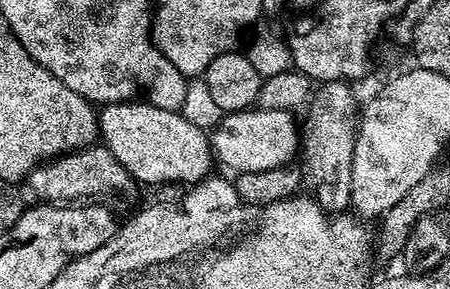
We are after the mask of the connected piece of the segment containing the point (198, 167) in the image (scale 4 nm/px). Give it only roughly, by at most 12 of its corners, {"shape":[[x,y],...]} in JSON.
{"shape":[[149,101],[106,103],[101,142],[131,180],[193,185],[211,136]]}

